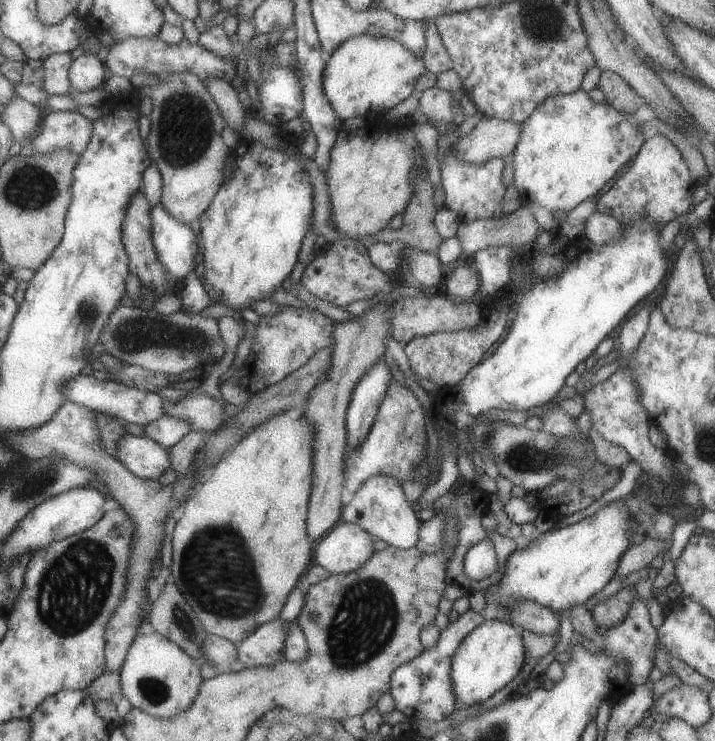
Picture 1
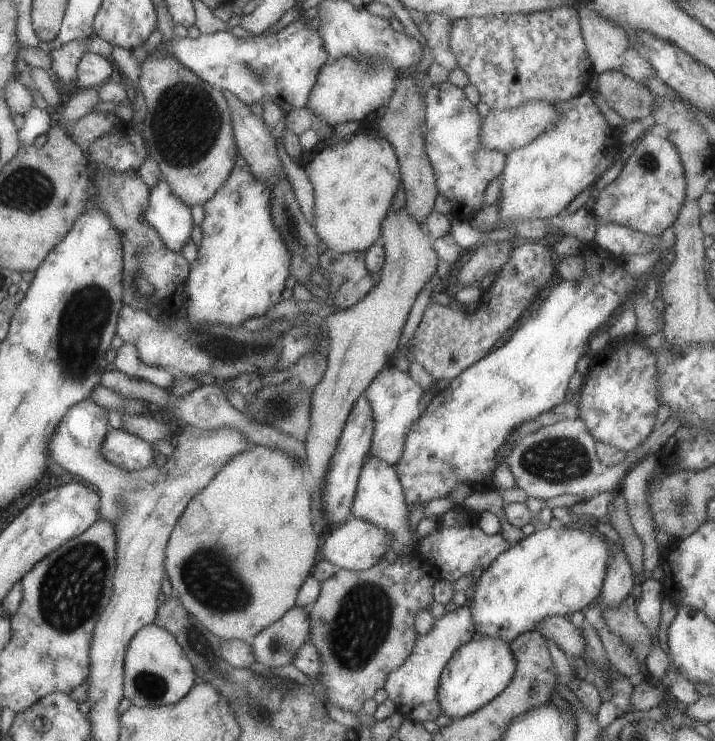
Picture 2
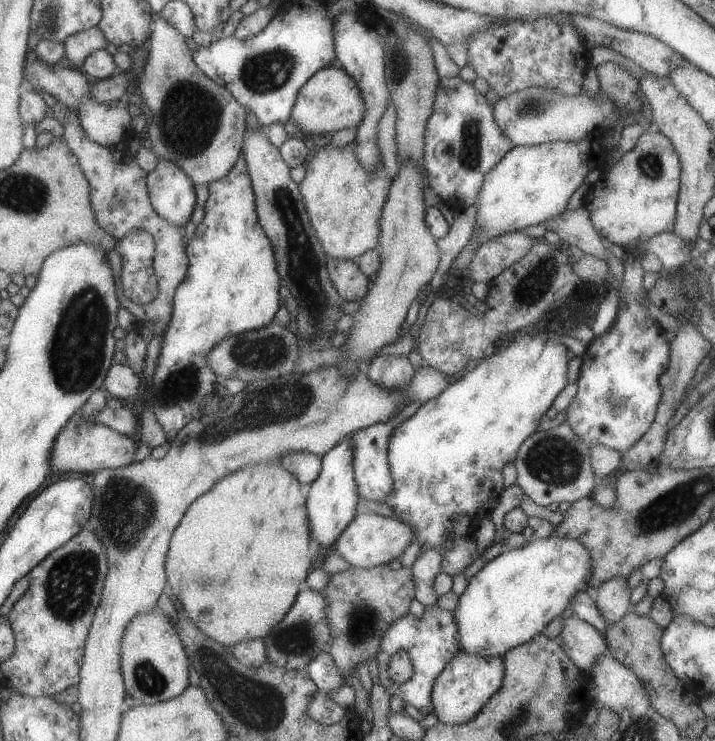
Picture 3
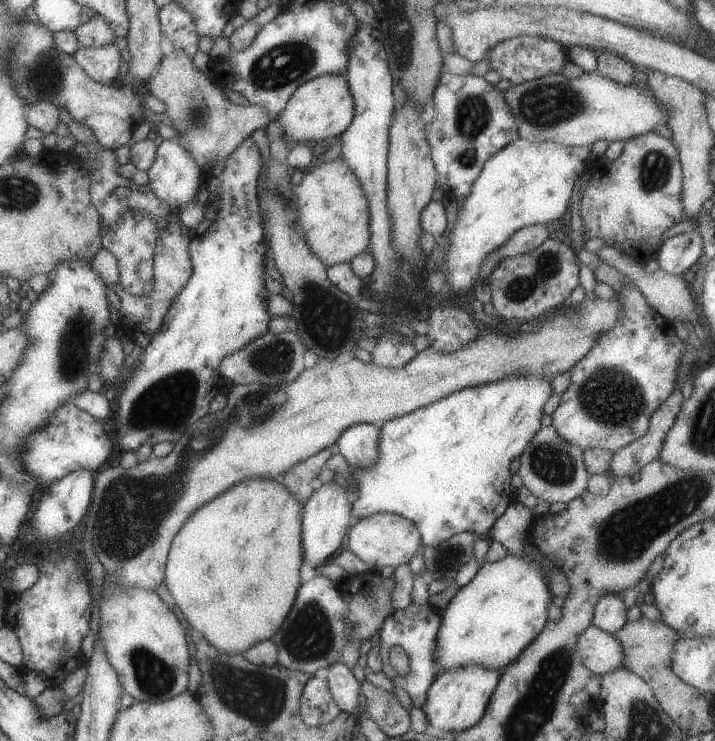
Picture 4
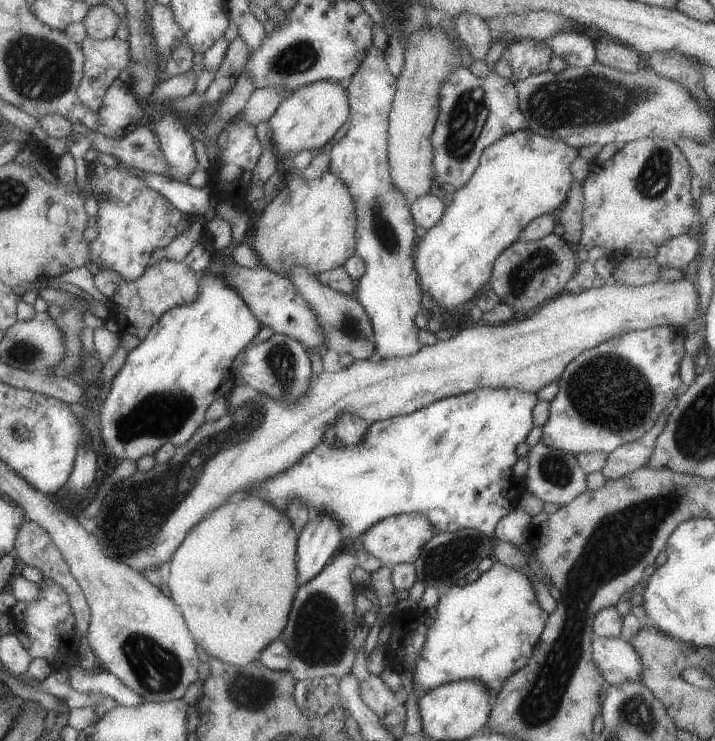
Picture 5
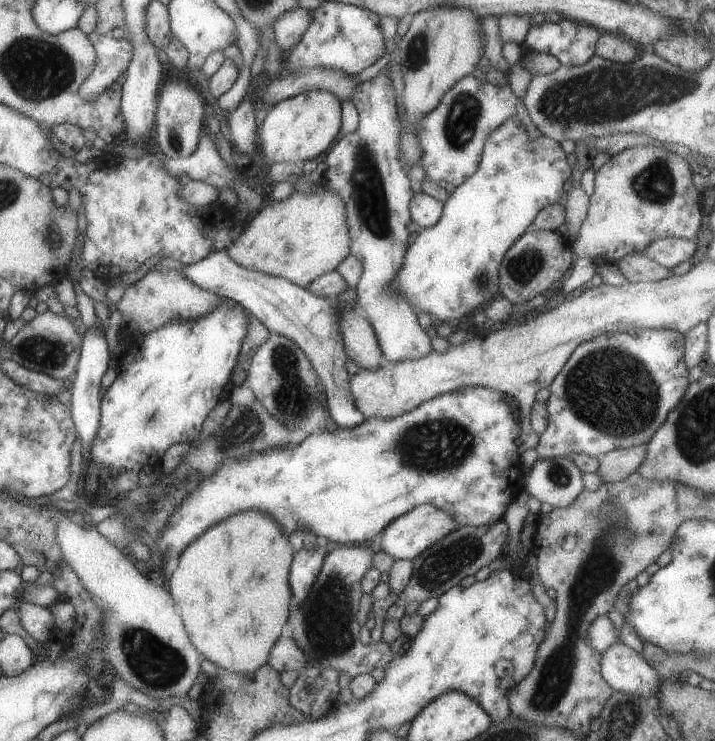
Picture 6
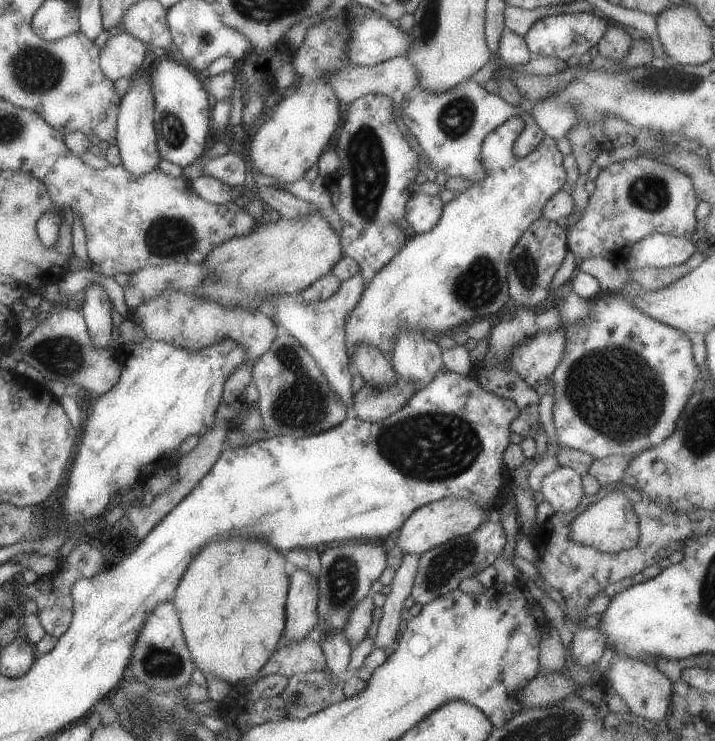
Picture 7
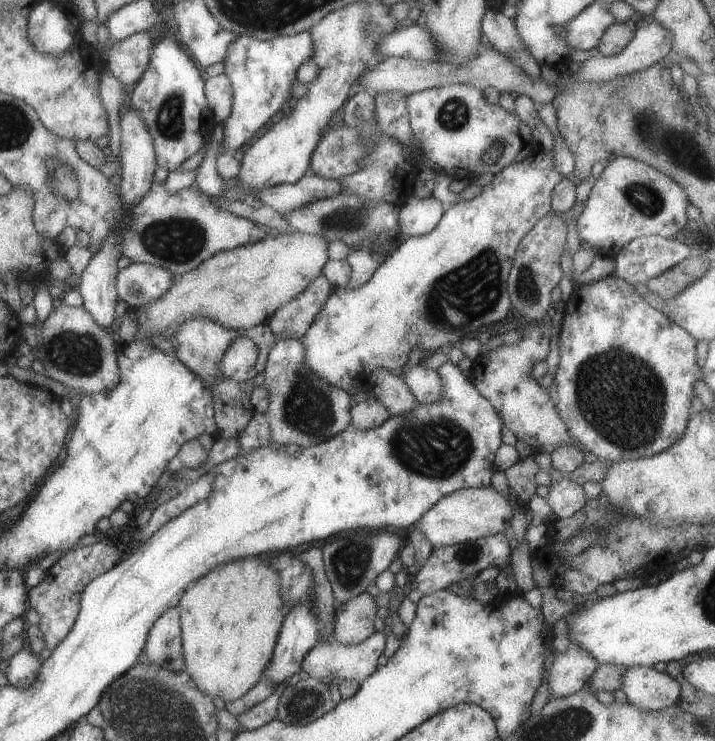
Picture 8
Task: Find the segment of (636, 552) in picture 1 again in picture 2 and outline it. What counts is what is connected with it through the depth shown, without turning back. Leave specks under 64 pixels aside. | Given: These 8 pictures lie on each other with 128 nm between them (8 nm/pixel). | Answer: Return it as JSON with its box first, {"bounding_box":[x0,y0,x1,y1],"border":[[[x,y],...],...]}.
{"bounding_box":[594,516,636,609],"border":[[[605,516],[600,518],[600,520],[595,519],[594,524],[598,532],[604,534],[606,538],[618,544],[618,546],[616,546],[614,558],[608,557],[604,582],[598,597],[600,597],[600,604],[604,608],[615,609],[632,595],[632,585],[635,581],[636,574],[626,554],[623,552],[621,536],[607,522]]]}

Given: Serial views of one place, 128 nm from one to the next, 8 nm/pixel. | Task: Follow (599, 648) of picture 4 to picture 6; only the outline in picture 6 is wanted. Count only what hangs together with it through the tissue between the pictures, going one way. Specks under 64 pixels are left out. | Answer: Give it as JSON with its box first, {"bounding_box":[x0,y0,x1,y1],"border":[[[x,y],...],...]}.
{"bounding_box":[600,641,660,698],"border":[[[617,641],[601,653],[600,666],[613,691],[652,698],[660,690],[660,674],[642,655],[622,642]]]}

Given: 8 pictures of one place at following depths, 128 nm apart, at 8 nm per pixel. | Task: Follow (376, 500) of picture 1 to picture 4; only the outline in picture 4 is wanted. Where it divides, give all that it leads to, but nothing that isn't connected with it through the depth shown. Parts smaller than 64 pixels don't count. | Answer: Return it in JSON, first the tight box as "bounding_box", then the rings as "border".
{"bounding_box":[335,423,379,467],"border":[[[358,423],[345,428],[335,442],[338,452],[352,467],[369,467],[379,455],[379,432],[375,424]]]}

